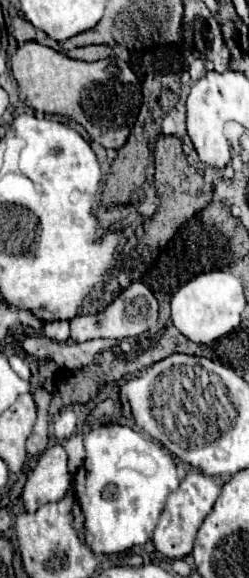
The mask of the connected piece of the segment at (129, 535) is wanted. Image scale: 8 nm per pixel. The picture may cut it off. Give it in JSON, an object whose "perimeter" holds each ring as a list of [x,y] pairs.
{"perimeter":[[[127,425],[93,427],[83,435],[83,443],[85,443],[85,461],[77,469],[73,485],[75,485],[75,497],[81,503],[85,515],[85,529],[83,529],[85,543],[93,549],[93,553],[105,553],[105,555],[123,553],[135,545],[145,545],[153,535],[153,529],[165,507],[167,495],[179,487],[179,477],[171,453],[159,441],[145,437],[143,433],[137,433]]]}

